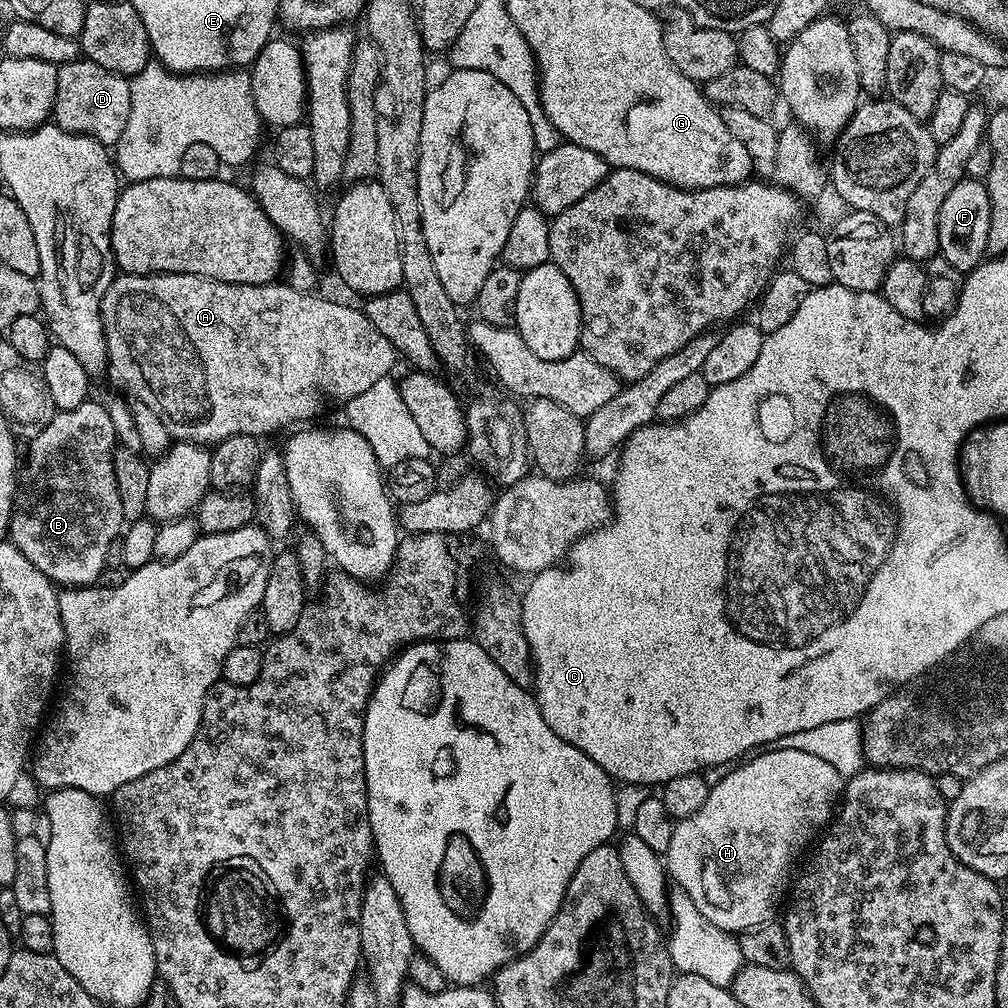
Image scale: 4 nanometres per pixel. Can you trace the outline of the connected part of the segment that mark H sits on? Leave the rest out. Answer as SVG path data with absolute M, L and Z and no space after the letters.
M773 747L771 750L761 751L759 754L745 759L743 762L737 763L726 774L726 778L722 778L719 782L709 787L706 802L702 802L702 806L699 807L696 814L690 814L690 818L686 818L685 820L675 821L672 837L670 838L670 846L666 853L668 872L676 879L674 881L675 887L680 888L686 894L690 894L694 906L698 906L698 910L702 910L702 918L714 922L714 926L718 926L722 930L739 934L745 932L750 926L765 924L777 915L778 909L781 907L782 901L789 891L790 877L793 875L792 863L803 854L804 847L808 843L811 845L829 827L830 821L834 816L834 805L837 803L838 794L843 793L845 783L845 777L840 776L838 770L834 770L834 766L829 766L826 762L822 762L822 758L818 758L815 754L806 754L806 750Z

